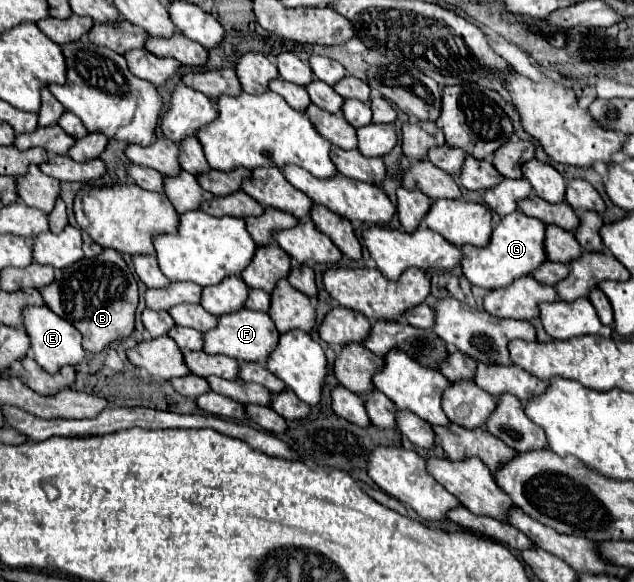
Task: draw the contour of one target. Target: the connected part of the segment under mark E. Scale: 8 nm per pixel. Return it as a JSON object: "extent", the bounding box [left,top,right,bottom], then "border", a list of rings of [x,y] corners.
{"extent":[22,306,86,372],"border":[[[26,306],[22,310],[22,322],[24,322],[24,330],[30,338],[30,350],[32,350],[32,358],[48,372],[56,372],[60,366],[64,364],[78,364],[84,360],[86,352],[82,348],[82,336],[78,334],[78,330],[66,322],[64,318],[60,318],[58,314],[54,314],[48,306]]]}

